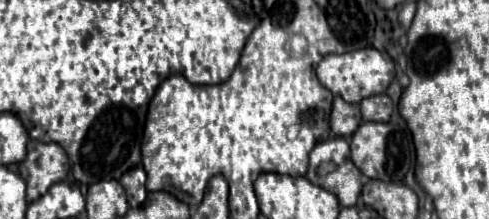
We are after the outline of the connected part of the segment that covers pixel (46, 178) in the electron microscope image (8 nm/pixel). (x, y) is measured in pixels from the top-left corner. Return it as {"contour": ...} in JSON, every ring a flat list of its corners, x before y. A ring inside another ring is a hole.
{"contour":[[29,141,27,157,19,163,19,173,27,185,27,201,35,201,51,185,63,181,69,173,67,153,57,143]]}

